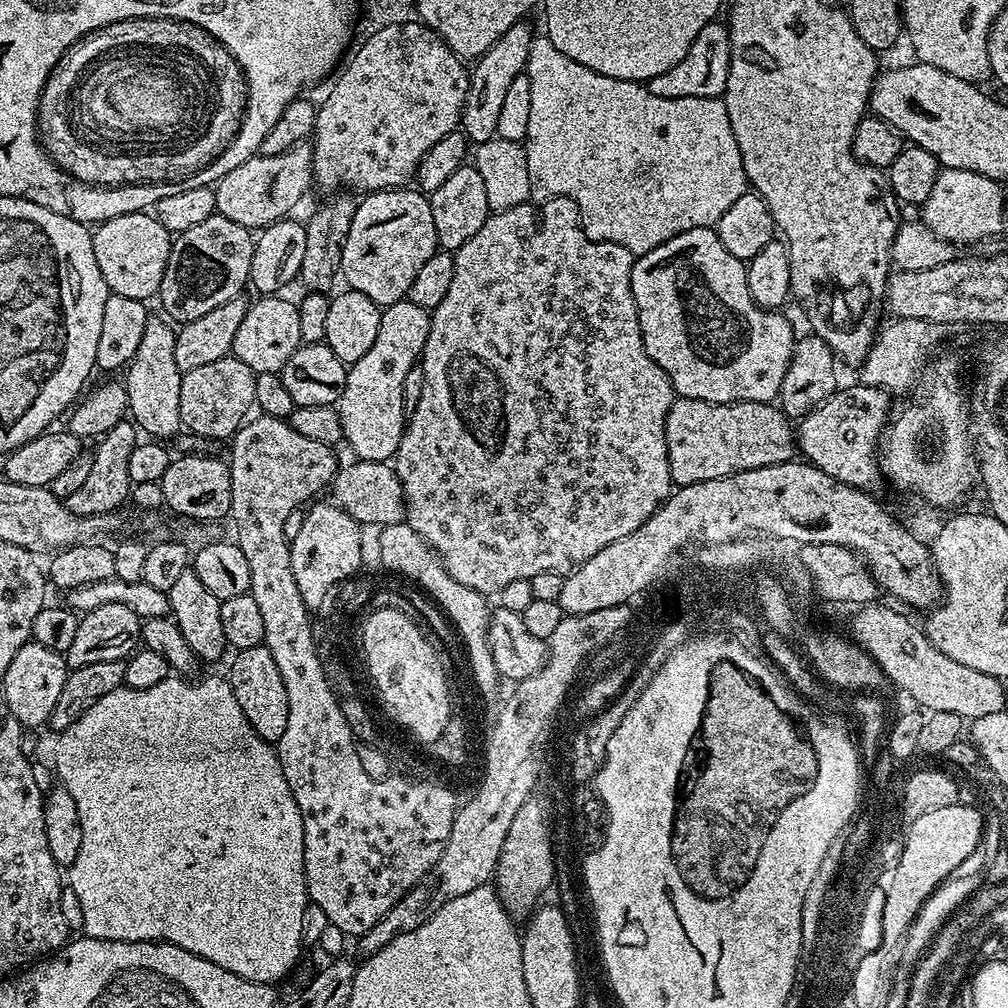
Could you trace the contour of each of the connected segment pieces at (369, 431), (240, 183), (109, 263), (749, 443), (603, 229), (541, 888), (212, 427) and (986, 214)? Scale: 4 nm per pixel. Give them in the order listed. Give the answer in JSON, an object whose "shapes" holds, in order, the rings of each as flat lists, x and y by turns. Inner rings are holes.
{"shapes":[[[406,298,387,305,380,313,378,338,374,338,374,346,370,346,370,350,366,350,366,354,362,354,362,358,358,358,358,362,354,362,348,368,346,390,342,390,340,395,338,411,344,431,343,443,352,447,353,457,356,460,388,462,395,457,398,446,402,442,406,423,402,382,406,378,406,373,412,369,412,365,423,357,426,338,430,334,431,321,429,309,414,306,414,302]],[[301,142,292,147,292,151,273,156,254,155,242,166,230,170,214,186,216,210,219,215,238,222,250,230,263,230,276,220,285,219,288,212,314,184,312,171,312,149]],[[135,212,122,214,122,218,110,218,106,222,95,225,92,232,92,249,98,261,98,270,102,270,102,278,111,294,122,294,122,298,138,298,145,302,151,301,160,291,162,274,166,274,166,262,170,258,170,250,174,236,158,222,155,214]],[[673,399,672,409,668,411,666,422,666,438,668,439,668,465,672,468,672,479,680,486,706,482,771,464,787,464,795,457,792,455,797,455,798,452,793,421,772,402,755,404,743,400,737,404,711,404,701,400]],[[547,34,533,35,530,42,530,58,526,75,530,78,530,126,526,126,526,134,522,141,525,150,526,164,529,167,531,199,543,202,554,196,568,196,578,206,580,224,584,233,592,240,614,242,618,246,626,246,633,257,645,256,662,242,695,228,710,228,716,225,730,210,730,205,742,194,749,191,746,170,742,166,742,154,738,150,738,142,734,142,734,130,730,130,730,114,726,114,723,99,710,98,658,98,643,83,635,80,619,80,606,78,606,74,598,74,578,62,574,58,566,58,562,50,550,42]],[[537,798,522,803,510,823,509,833,502,844,497,860,494,887,504,908,513,918,527,918,536,911,544,891,553,887,558,875,558,861,554,851,553,825,549,805]],[[231,354,218,358,218,362,209,362,207,366,194,366,194,370,185,372,180,377,182,390,178,393,178,414,181,425,191,435,199,436,204,442,208,440,231,441,236,431,240,429,240,425,249,419,248,411,253,411,256,402,254,398,255,381,256,373,250,370,250,366,246,366,246,362,242,362,237,356]],[[941,169,934,190,930,190,930,198,922,205,922,223,952,246,996,236,1004,228,1004,192,999,187,1003,188,997,181,976,171]]]}

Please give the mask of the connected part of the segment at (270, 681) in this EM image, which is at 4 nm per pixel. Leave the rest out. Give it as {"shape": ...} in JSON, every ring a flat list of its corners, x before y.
{"shape":[[265,644,241,648,232,660,232,693,238,698,238,706,242,706,242,714,246,714,246,722,259,734,267,744,273,746,280,743,286,730,286,685,282,683,282,674,278,674,278,662,274,662,270,650]]}

